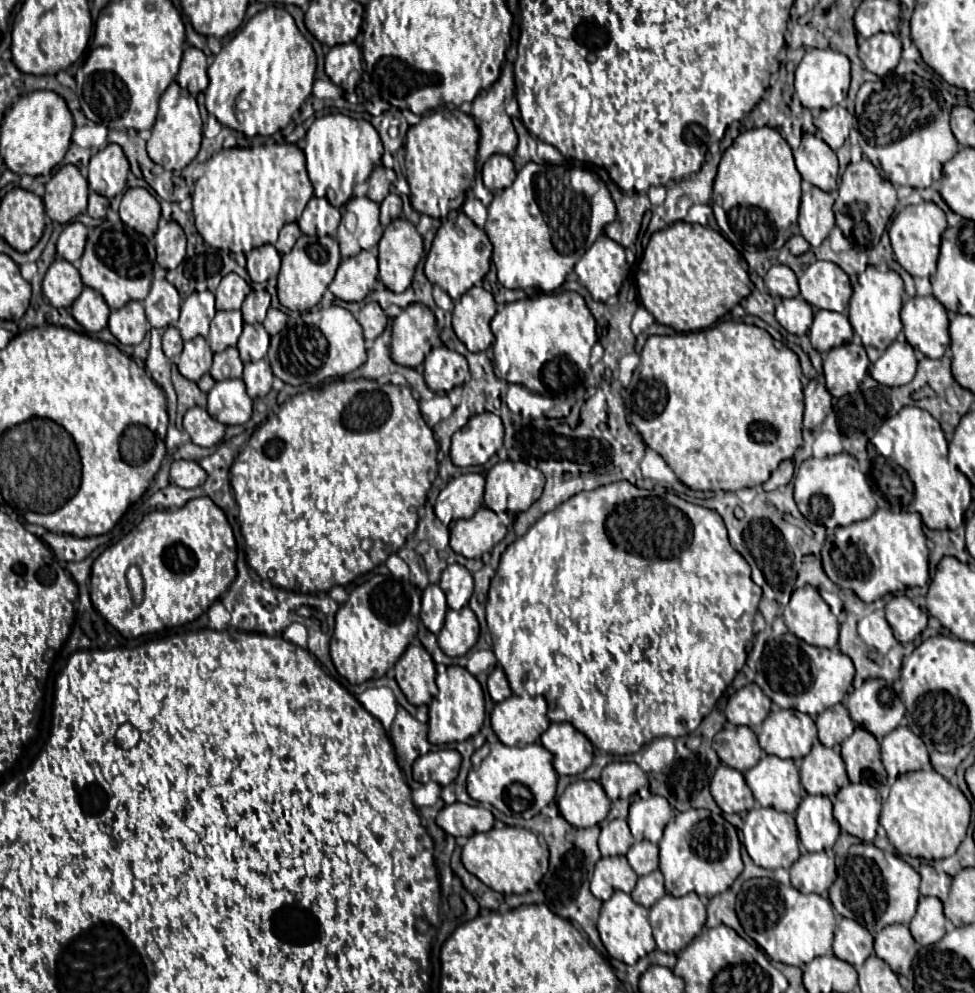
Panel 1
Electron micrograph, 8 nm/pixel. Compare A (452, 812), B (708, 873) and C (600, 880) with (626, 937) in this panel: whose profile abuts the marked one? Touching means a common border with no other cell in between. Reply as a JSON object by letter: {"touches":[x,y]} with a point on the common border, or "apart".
{"A":"apart","B":"apart","C":{"touches":[616,890]}}

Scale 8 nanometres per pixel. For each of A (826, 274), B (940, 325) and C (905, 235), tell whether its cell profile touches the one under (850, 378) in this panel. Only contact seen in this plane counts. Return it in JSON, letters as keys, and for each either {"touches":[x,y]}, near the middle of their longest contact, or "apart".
{"A":"apart","B":"apart","C":"apart"}

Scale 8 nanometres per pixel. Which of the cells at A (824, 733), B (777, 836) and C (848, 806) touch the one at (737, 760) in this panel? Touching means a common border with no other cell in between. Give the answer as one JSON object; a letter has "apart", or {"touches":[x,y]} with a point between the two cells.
{"A":"apart","B":"apart","C":"apart"}

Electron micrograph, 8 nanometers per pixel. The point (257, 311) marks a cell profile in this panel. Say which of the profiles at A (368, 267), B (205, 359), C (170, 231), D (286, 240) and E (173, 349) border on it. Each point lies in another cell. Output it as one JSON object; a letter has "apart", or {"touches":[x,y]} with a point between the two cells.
{"A":"apart","B":"apart","C":"apart","D":"apart","E":"apart"}

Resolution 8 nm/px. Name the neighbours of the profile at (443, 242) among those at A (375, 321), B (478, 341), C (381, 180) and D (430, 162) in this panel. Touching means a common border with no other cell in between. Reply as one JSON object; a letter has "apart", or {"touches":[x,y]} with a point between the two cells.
{"A":"apart","B":{"touches":[467,290]},"C":"apart","D":{"touches":[449,213]}}

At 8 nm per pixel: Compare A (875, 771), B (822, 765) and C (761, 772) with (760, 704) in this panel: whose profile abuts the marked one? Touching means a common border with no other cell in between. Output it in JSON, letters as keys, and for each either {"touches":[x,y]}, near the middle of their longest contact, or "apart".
{"A":"apart","B":"apart","C":"apart"}

